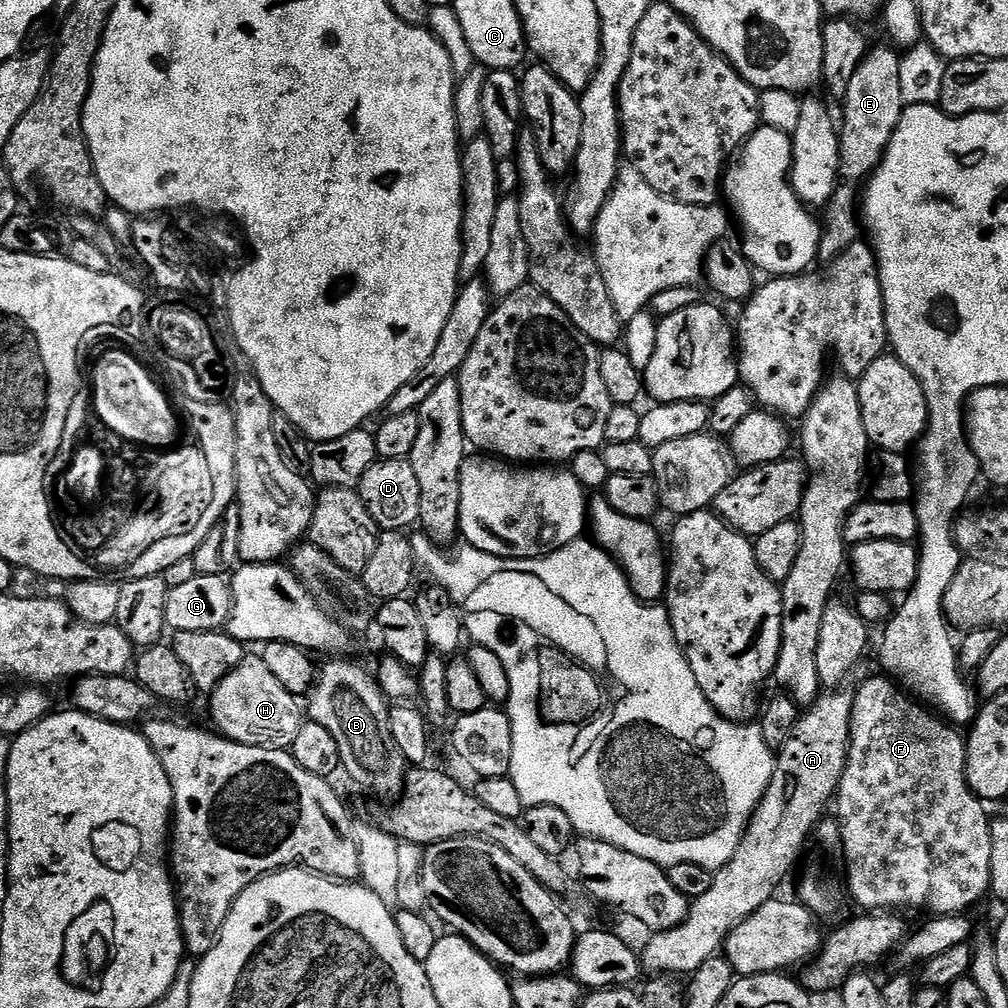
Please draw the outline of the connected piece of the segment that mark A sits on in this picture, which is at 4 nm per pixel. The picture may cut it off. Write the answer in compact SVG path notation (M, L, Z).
M844 690L825 691L801 715L800 720L794 726L794 734L778 750L776 756L776 769L772 775L770 786L762 798L762 802L754 810L752 820L748 823L748 829L744 831L742 842L736 853L730 858L726 866L722 866L712 877L710 890L702 894L702 898L691 901L687 920L682 921L665 932L655 933L652 941L642 948L642 964L649 968L652 974L691 974L702 966L711 956L717 955L723 949L728 935L736 929L750 914L758 910L766 901L773 899L780 888L780 883L792 872L808 835L817 831L818 825L825 819L824 811L829 811L833 803L838 786L842 782L842 774L846 770L846 758L848 757L848 745L852 743L850 730L852 729L852 699Z

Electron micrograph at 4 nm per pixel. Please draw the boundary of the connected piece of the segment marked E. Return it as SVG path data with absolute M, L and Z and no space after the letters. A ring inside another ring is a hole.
M874 47L869 51L854 70L853 77L849 80L848 89L842 97L844 103L844 120L842 116L842 127L840 128L840 179L846 185L860 184L871 177L872 173L880 167L884 152L890 146L890 138L894 138L894 130L902 118L906 107L902 98L902 85L900 78L901 53L895 47L888 48Z

